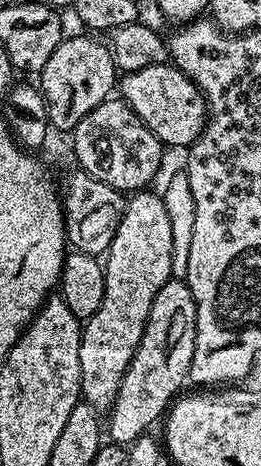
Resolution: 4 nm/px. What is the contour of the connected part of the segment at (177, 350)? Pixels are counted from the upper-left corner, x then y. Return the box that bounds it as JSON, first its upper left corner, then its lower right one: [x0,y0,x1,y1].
[108,280,196,447]

